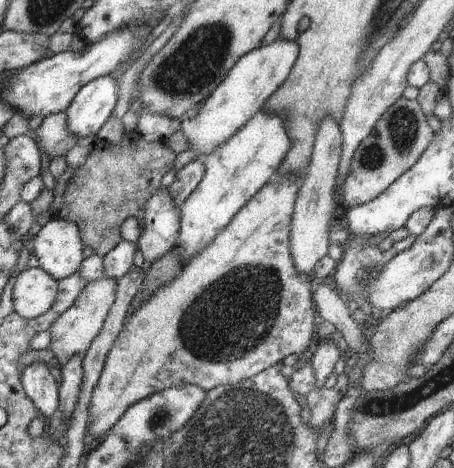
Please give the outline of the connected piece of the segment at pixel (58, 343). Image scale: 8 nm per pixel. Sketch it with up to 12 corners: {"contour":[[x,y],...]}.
{"contour":[[110,276],[90,281],[49,329],[63,367],[85,355],[115,302]]}

